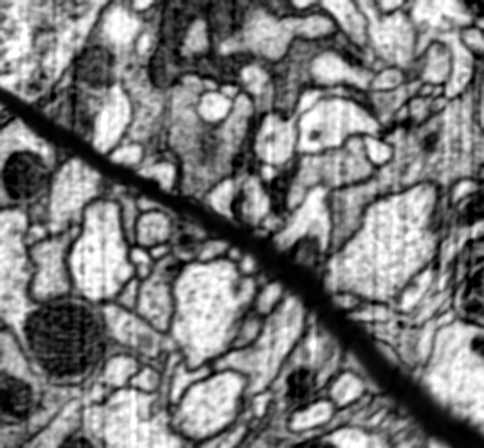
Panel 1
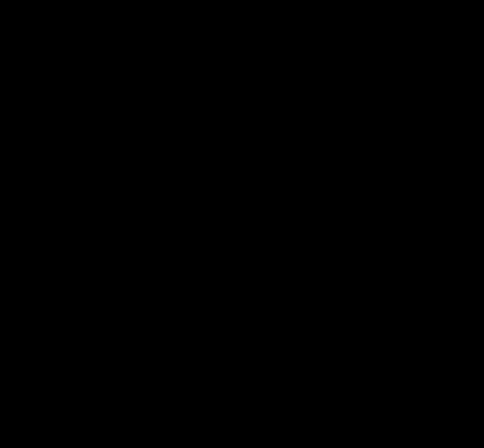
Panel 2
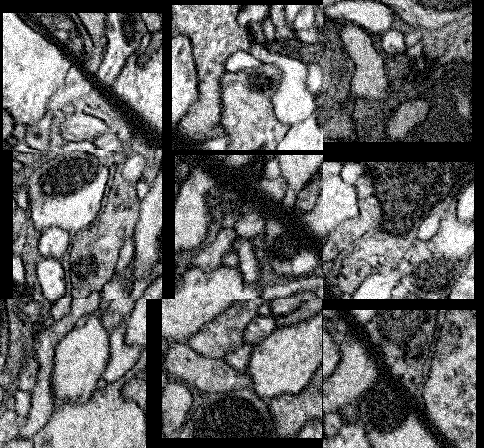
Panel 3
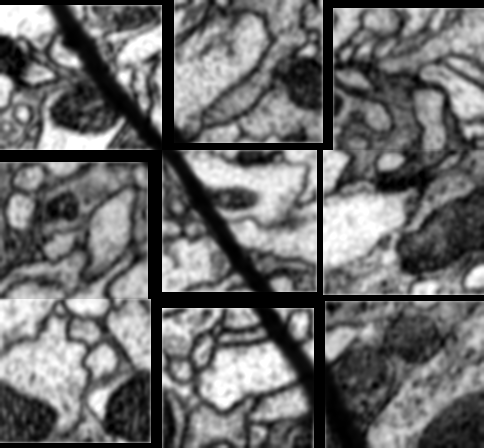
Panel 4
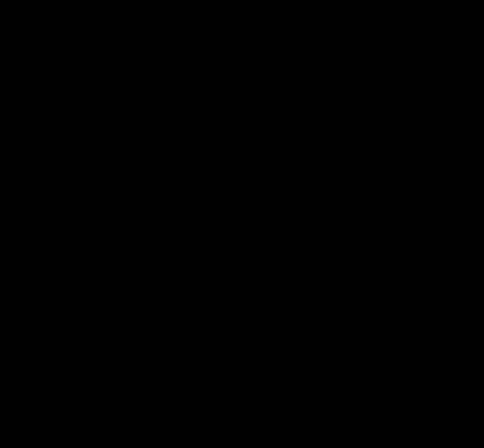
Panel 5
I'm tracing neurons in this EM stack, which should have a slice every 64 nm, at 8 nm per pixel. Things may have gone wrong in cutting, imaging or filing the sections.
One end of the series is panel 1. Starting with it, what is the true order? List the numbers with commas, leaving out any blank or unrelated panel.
1, 3, 4

